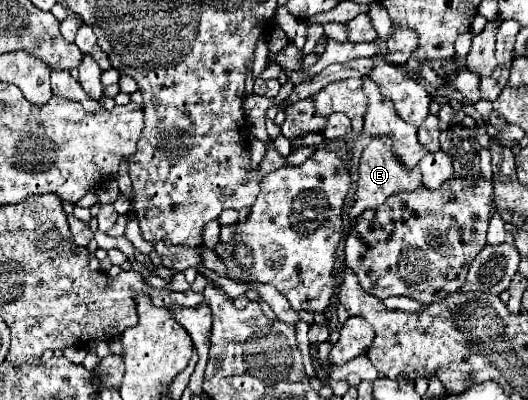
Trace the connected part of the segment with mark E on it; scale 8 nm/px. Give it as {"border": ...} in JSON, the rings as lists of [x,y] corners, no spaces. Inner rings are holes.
{"border":[[[373,138],[369,146],[363,150],[361,162],[359,162],[359,180],[357,180],[357,192],[353,196],[353,208],[349,210],[349,218],[355,220],[359,218],[367,208],[379,208],[389,196],[397,192],[413,192],[421,186],[421,176],[419,168],[413,168],[407,172],[399,160],[395,160],[391,148],[387,148],[387,140],[383,138]]]}

